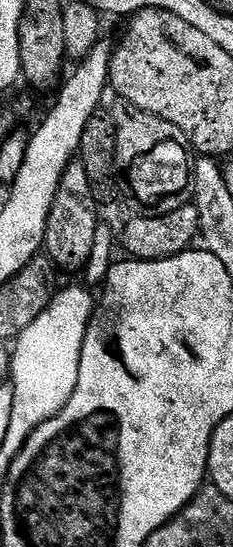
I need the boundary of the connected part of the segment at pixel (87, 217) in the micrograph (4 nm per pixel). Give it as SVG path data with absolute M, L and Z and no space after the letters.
M72 160L61 176L57 196L53 198L53 208L49 208L49 220L45 224L43 241L46 257L50 258L60 271L79 270L90 260L91 253L95 250L95 241L99 238L99 213L101 207L93 196L85 164L81 160Z

